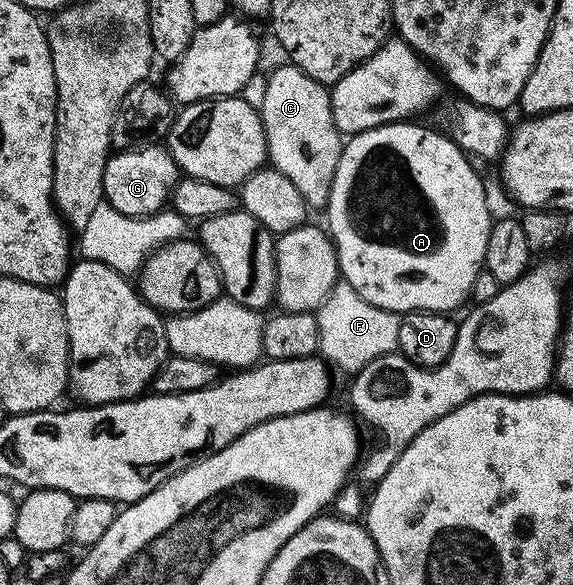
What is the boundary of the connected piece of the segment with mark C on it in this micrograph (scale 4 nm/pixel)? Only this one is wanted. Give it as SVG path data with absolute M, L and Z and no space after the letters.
M282 65L267 74L265 104L261 108L263 127L267 137L267 156L274 169L280 170L285 176L289 176L289 181L295 185L297 192L301 192L301 196L306 200L308 207L319 206L319 208L323 208L326 207L329 192L333 188L333 176L337 172L337 164L344 144L344 139L333 120L331 91L324 83L313 80L295 66Z

